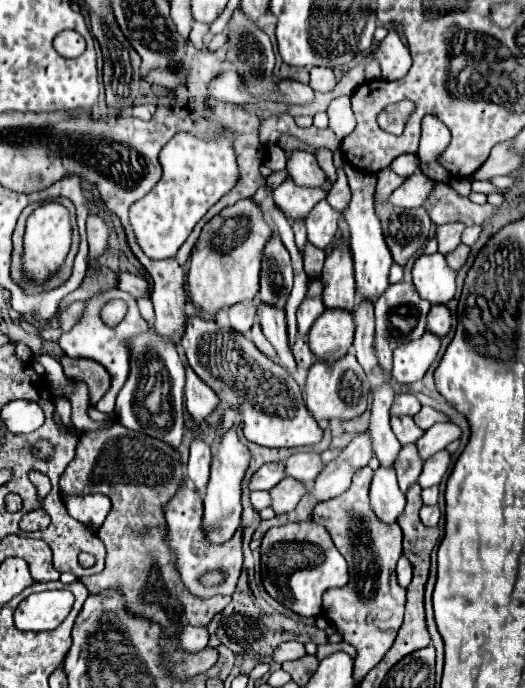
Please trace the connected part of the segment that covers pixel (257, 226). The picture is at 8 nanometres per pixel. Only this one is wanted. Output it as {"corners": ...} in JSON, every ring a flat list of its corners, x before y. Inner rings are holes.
{"corners":[[239,200,237,204,221,210,213,216,191,252,187,286,191,300,205,312,215,312,221,306,233,306,243,300,253,300,259,292,261,252,273,236,273,228,265,222,261,208,251,200]]}

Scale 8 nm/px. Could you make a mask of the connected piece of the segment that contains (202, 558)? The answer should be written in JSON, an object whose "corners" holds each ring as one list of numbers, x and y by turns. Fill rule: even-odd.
{"corners":[[183,484,181,490,171,498,171,502,165,506,165,520,169,524,169,544,177,552,177,568,181,572,181,578,185,580,185,586,201,598,209,598,215,594,233,594,241,564,243,564,243,552,241,552,241,528,235,532,235,536,221,544,213,546,205,540,201,532,201,516,203,516,203,500,197,496,197,492,189,486],[209,572,221,572,223,580,217,586,207,586,201,582,201,578]]}

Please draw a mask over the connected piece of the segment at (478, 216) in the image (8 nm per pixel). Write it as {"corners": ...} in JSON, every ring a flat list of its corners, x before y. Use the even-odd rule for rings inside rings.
{"corners":[[435,182,433,194,423,206,435,224,463,222,465,226,483,226,485,220,497,214,491,204,473,204,469,198,459,198,455,190,445,182]]}

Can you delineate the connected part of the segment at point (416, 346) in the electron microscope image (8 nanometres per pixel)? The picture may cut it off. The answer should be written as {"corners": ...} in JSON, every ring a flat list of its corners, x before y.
{"corners":[[429,330,421,338,401,344,393,352,393,378,405,386,421,380,431,362,437,358,439,348,441,338,433,336,433,332]]}

